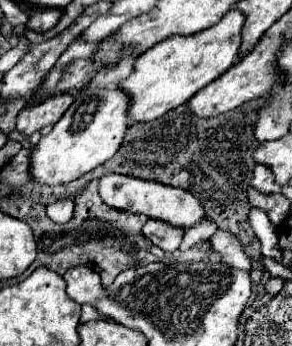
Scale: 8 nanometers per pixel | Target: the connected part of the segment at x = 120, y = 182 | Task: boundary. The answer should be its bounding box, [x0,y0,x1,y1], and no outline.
[99,174,205,228]

